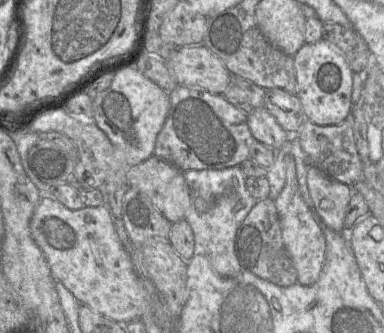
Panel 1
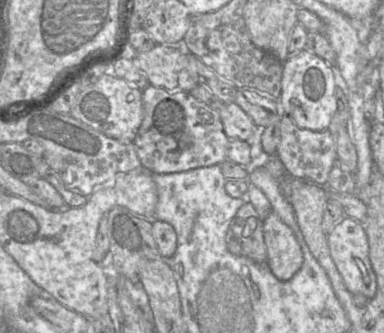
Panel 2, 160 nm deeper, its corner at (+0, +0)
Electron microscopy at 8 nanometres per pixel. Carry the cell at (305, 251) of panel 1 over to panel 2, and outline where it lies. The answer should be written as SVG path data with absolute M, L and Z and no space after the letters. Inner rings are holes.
M270 211L263 225L267 265L281 281L290 280L303 264L301 247L288 225Z

